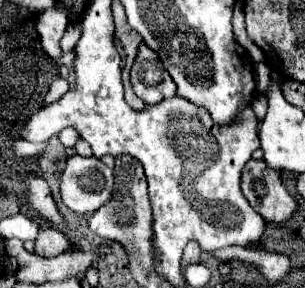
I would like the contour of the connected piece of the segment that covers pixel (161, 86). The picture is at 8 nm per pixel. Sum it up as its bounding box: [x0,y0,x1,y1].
[130,44,176,104]

